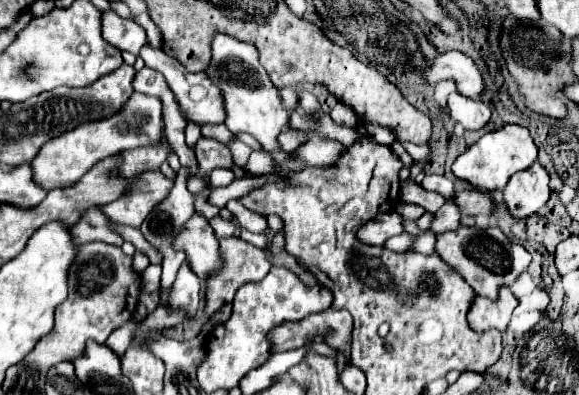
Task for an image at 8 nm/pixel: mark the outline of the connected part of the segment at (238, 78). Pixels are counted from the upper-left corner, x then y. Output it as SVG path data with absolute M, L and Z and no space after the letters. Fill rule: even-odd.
M217 35L213 39L213 59L207 75L221 89L227 111L227 129L235 133L253 135L267 151L279 151L279 133L289 129L289 111L283 107L279 89L273 87L267 71L259 65L257 49L235 37Z

